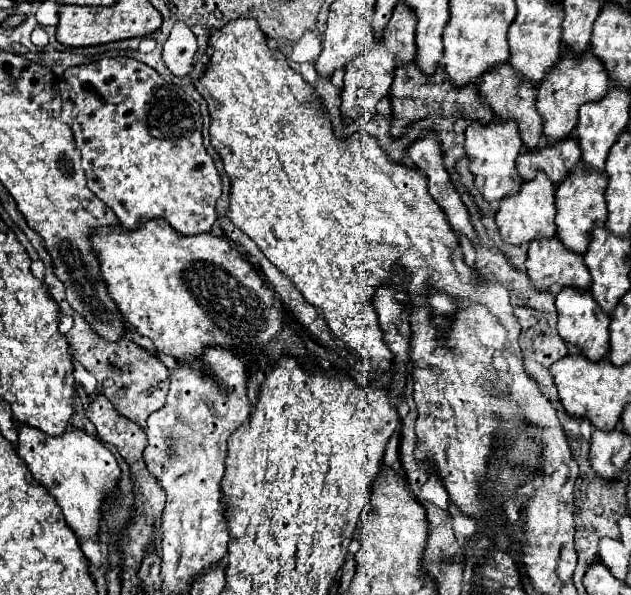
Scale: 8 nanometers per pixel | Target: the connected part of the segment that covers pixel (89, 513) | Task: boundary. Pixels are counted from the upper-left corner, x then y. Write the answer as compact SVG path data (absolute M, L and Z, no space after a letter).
M26 424L18 428L16 452L26 462L32 476L54 496L74 534L78 538L96 540L102 502L106 494L114 490L120 478L120 466L114 454L96 436L82 428L70 426L60 436L48 436L42 430L30 428Z

